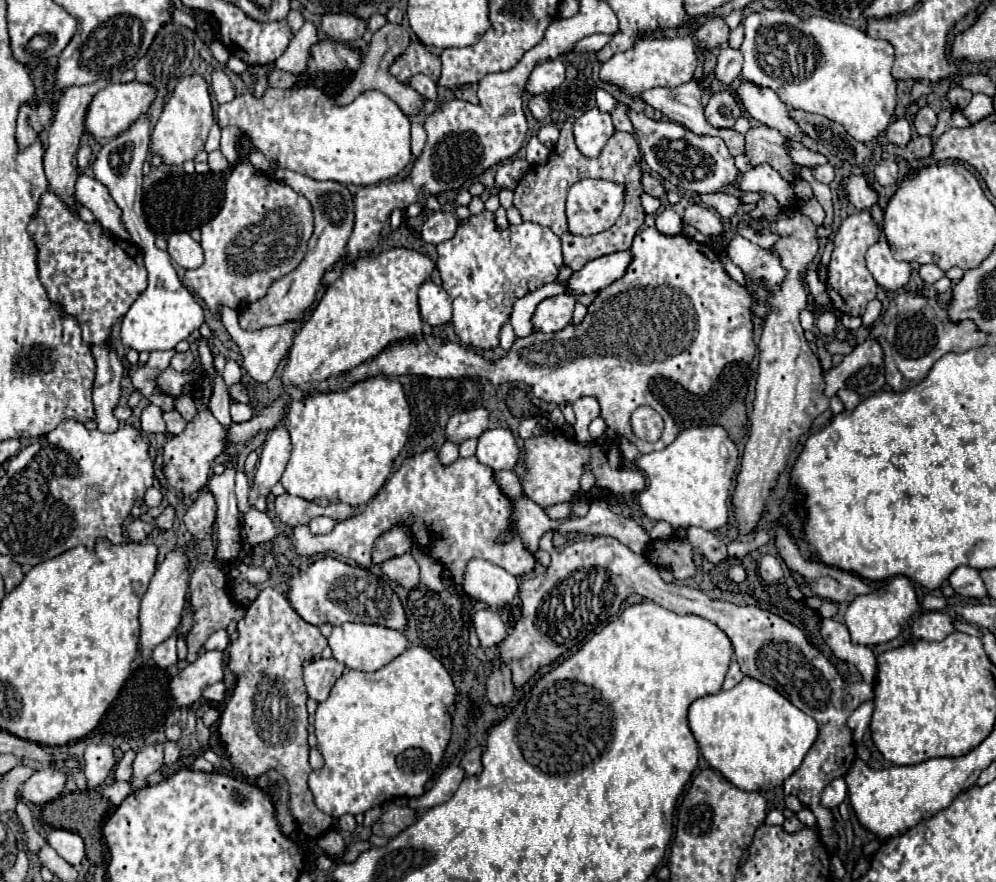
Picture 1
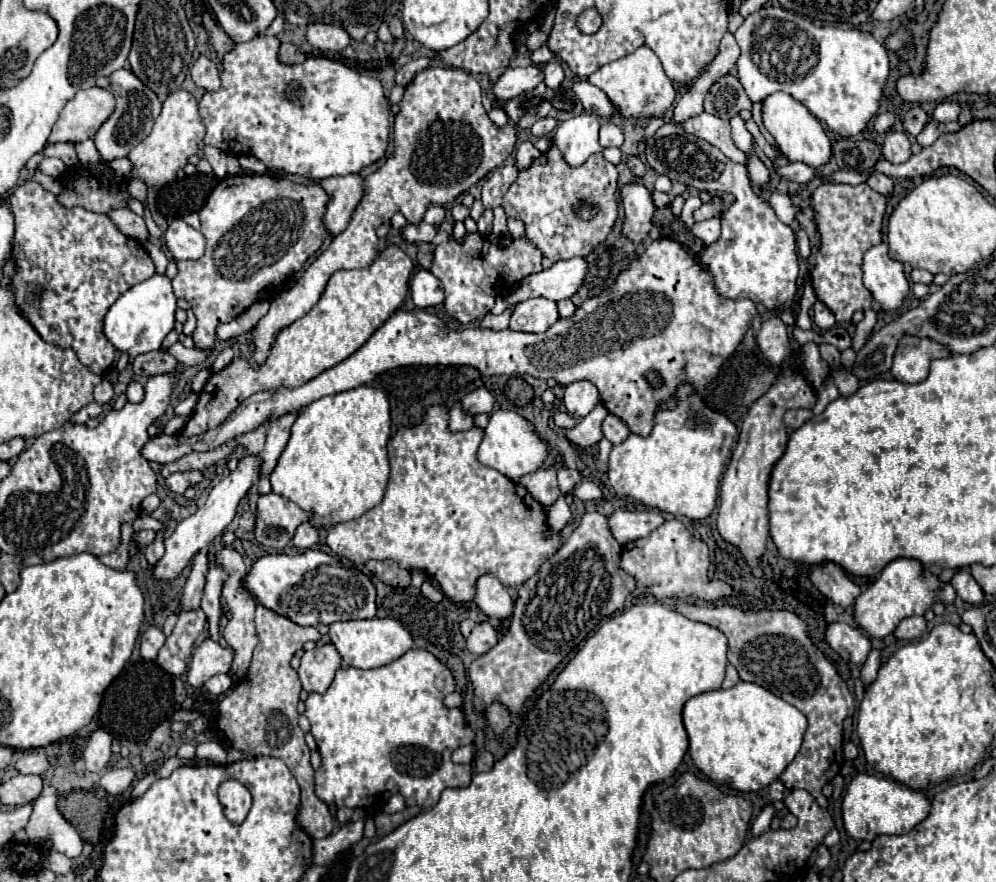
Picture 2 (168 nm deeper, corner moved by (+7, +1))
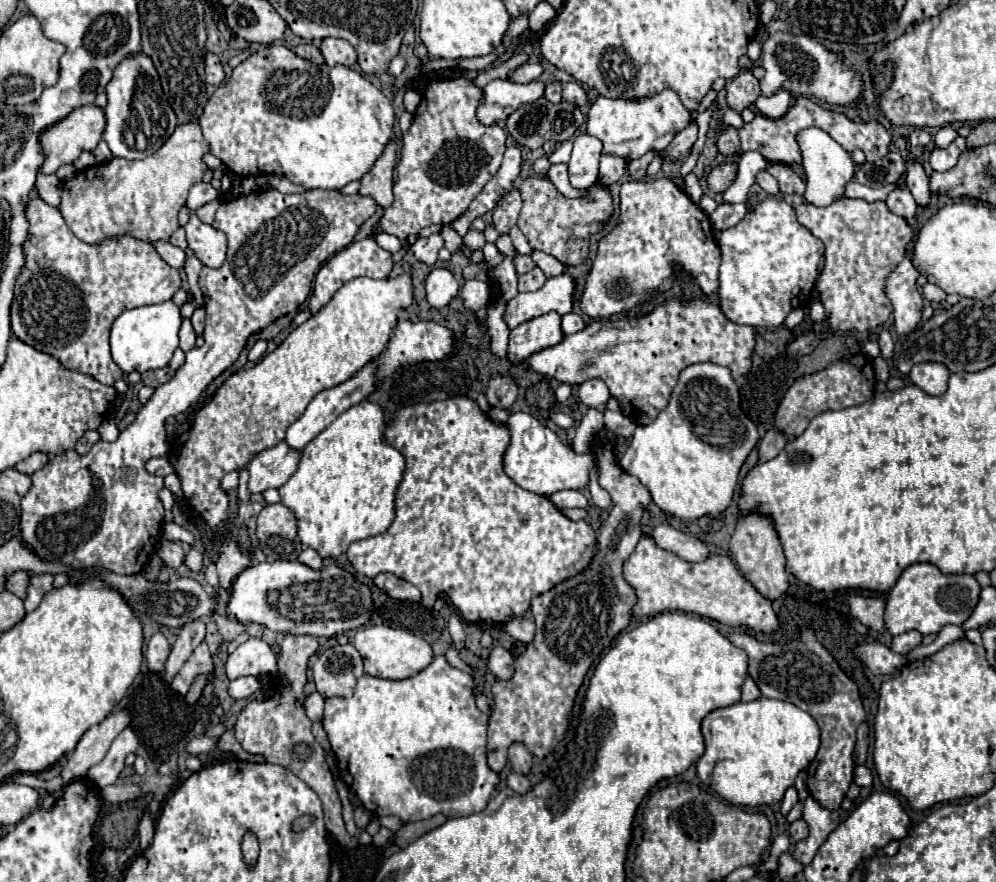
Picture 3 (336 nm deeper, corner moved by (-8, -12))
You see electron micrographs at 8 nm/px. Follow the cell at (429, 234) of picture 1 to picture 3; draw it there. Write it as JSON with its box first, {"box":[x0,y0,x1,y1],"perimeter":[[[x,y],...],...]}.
{"box":[410,236,444,266],"perimeter":[[[430,236],[430,238],[418,238],[418,240],[410,246],[410,250],[414,252],[416,260],[432,266],[432,264],[438,260],[438,252],[440,252],[442,246],[444,246],[442,236]]]}

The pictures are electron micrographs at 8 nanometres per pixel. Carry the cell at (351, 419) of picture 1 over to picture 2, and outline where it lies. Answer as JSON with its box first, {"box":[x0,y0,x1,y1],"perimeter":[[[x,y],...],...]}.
{"box":[269,387,391,529],"perimeter":[[[355,387],[337,395],[321,397],[309,403],[299,419],[291,427],[291,439],[281,453],[273,473],[269,475],[273,493],[287,497],[297,503],[303,511],[311,513],[307,519],[311,525],[319,529],[337,525],[341,521],[351,521],[373,509],[381,503],[381,497],[389,479],[389,459],[387,459],[387,443],[391,439],[391,417],[389,403],[381,389],[375,387]]]}

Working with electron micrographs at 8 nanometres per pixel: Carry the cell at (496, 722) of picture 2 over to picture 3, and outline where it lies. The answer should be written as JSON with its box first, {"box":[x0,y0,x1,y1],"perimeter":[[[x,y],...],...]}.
{"box":[508,742,532,774],"perimeter":[[[514,742],[508,748],[508,760],[510,760],[510,766],[512,766],[514,772],[520,772],[520,774],[528,774],[530,772],[532,754],[528,752],[528,748],[522,742]]]}

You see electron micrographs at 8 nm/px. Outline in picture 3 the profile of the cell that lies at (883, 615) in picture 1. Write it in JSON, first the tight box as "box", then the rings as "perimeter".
{"box":[884,564,980,636],"perimeter":[[[912,564],[898,578],[886,600],[884,624],[890,636],[918,630],[924,636],[938,632],[946,624],[964,624],[980,598],[980,586],[974,576],[944,576],[934,564]]]}

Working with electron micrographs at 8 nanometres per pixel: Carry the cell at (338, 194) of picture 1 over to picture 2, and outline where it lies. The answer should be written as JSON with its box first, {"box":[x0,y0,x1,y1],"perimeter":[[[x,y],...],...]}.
{"box":[321,173,365,235],"perimeter":[[[361,173],[329,177],[321,181],[321,187],[331,195],[325,213],[325,227],[331,235],[339,235],[349,225],[353,209],[365,193],[365,179]]]}

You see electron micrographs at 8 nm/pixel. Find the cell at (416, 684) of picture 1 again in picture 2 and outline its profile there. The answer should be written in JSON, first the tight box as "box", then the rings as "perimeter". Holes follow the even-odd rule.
{"box":[305,649,475,809],"perimeter":[[[409,649],[397,661],[377,669],[341,667],[335,681],[325,693],[311,693],[305,701],[305,715],[311,721],[311,733],[317,741],[323,765],[315,771],[315,793],[321,801],[337,807],[379,809],[391,795],[403,795],[405,803],[431,809],[443,789],[467,787],[473,777],[471,765],[455,765],[451,753],[475,739],[473,729],[465,723],[459,707],[445,707],[445,695],[455,691],[451,669],[425,649]],[[443,677],[445,687],[439,689],[435,679]]]}

